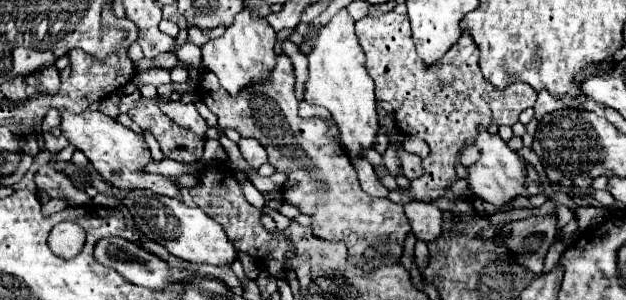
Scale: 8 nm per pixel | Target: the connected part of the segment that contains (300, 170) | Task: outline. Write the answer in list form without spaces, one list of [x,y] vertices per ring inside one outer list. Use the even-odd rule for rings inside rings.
[[[281,53],[267,79],[243,87],[237,95],[227,95],[219,79],[211,71],[203,71],[199,85],[201,101],[217,115],[221,131],[235,129],[241,137],[257,139],[269,153],[269,163],[277,171],[287,173],[283,185],[285,201],[297,205],[301,213],[315,217],[313,233],[321,239],[343,241],[351,259],[361,261],[365,249],[387,249],[391,259],[399,259],[403,239],[411,231],[403,205],[389,199],[377,199],[361,191],[357,173],[335,139],[333,127],[323,119],[301,119],[297,115],[299,101],[295,99],[295,75],[291,59]]]

